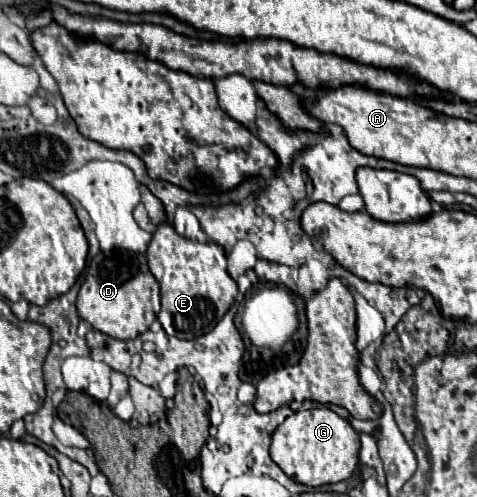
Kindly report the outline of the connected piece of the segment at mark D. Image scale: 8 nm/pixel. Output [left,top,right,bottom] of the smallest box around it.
[76,250,160,340]

